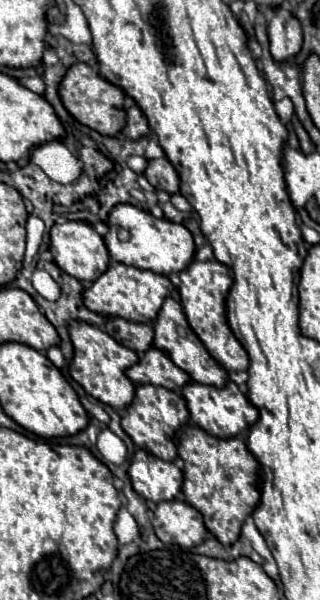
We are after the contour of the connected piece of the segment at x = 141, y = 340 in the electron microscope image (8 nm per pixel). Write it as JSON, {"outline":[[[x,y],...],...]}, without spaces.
{"outline":[[[108,319],[106,331],[122,345],[128,349],[138,351],[140,355],[146,353],[152,347],[154,341],[154,329],[152,325],[142,325],[142,323],[130,323],[126,319]]]}

